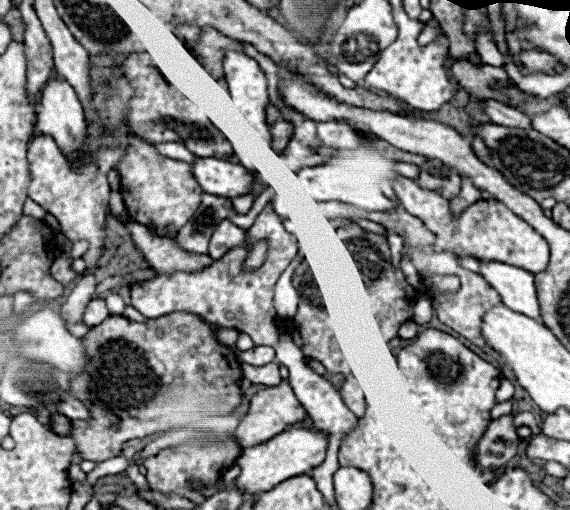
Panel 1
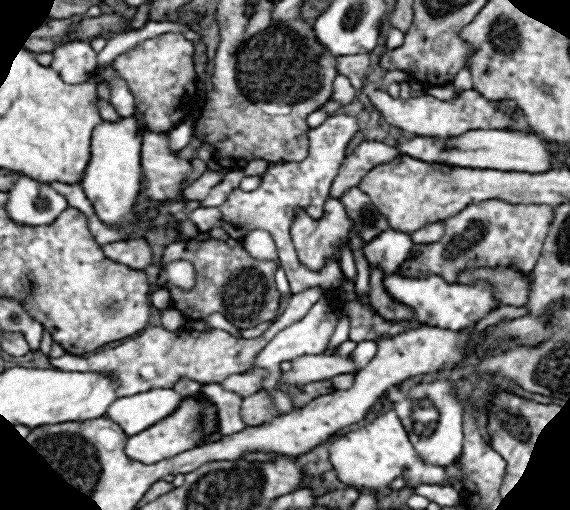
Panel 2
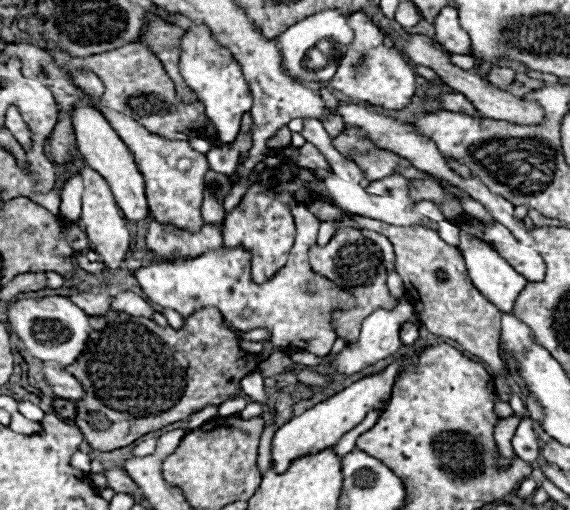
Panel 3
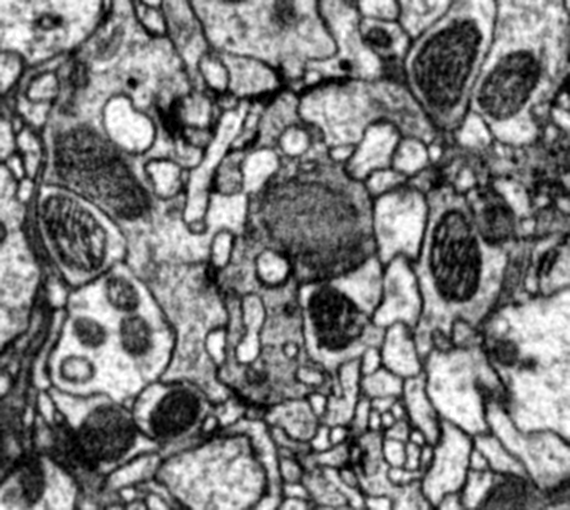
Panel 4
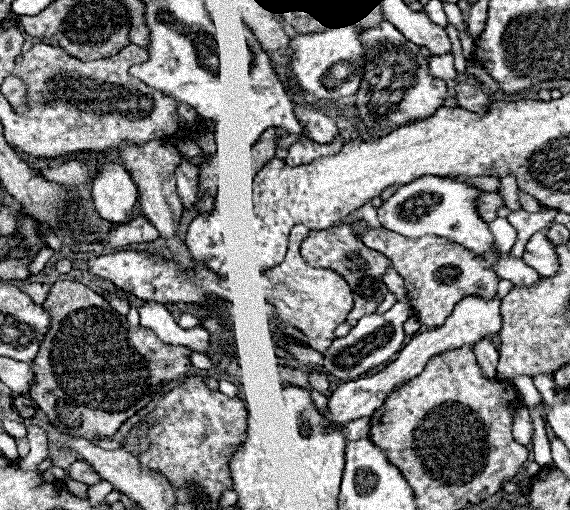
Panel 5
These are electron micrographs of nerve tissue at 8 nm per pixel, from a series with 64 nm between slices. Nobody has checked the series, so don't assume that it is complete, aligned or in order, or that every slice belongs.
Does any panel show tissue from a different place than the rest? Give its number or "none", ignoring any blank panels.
4

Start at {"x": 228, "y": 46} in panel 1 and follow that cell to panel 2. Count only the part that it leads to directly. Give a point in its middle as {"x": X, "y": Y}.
{"x": 511, "y": 287}

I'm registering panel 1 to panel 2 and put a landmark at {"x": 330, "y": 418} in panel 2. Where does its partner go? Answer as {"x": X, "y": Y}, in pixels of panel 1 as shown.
{"x": 400, "y": 127}

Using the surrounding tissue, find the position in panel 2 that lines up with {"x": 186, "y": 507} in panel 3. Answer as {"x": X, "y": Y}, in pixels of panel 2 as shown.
{"x": 132, "y": 33}

